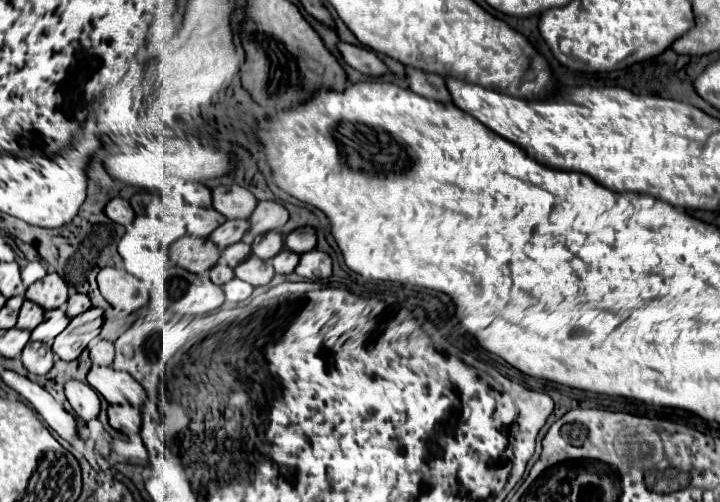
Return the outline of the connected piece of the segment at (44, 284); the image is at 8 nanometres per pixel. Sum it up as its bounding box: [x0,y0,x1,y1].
[26,271,68,309]

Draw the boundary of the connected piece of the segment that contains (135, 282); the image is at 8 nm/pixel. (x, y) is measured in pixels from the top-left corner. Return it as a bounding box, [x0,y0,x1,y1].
[98,267,148,311]

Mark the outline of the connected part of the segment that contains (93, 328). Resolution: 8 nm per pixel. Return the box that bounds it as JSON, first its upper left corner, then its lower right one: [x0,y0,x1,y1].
[52,307,104,361]

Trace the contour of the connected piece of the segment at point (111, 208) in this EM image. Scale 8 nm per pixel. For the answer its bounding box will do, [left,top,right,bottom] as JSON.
[106,197,134,225]

